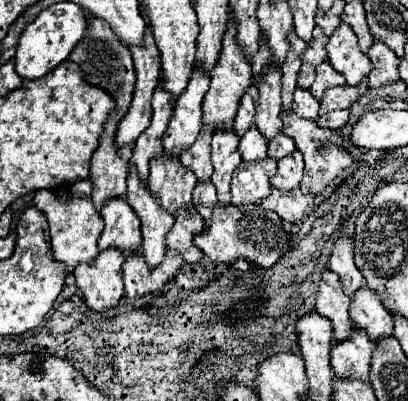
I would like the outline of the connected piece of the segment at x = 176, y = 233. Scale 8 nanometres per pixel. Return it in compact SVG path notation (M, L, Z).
M183 211L175 215L175 225L173 229L167 233L167 249L175 249L181 253L181 257L187 263L199 263L205 255L201 253L201 249L195 247L193 237L203 233L205 223L201 219L201 215L197 211Z

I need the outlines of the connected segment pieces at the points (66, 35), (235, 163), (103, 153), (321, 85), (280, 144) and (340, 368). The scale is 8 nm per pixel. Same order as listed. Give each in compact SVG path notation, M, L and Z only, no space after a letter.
M61 1L53 3L49 9L41 11L39 17L35 17L33 23L27 25L23 35L19 37L17 43L17 53L15 53L15 69L21 77L25 79L39 79L47 75L51 69L55 69L59 63L63 63L77 41L81 41L87 33L87 17L85 11L71 3L71 1Z
M215 131L213 133L213 151L211 151L211 161L213 161L213 177L211 183L217 189L219 203L227 207L231 203L231 175L241 163L241 155L237 153L239 137L235 137L233 131Z
M107 123L105 133L101 137L101 145L91 157L91 183L93 183L93 205L99 211L109 199L113 197L125 197L127 193L127 173L129 173L129 159L131 159L131 147L115 147L113 135L115 135L117 123Z
M325 61L325 63L321 63L321 65L317 67L317 77L315 77L315 83L311 85L309 91L313 93L315 99L321 101L325 89L337 87L337 85L345 85L345 77L341 77L341 73L337 73L337 71Z
M277 135L277 137L273 137L271 141L269 141L269 157L273 157L275 161L279 161L279 159L283 159L283 157L287 157L289 153L293 153L297 147L295 147L295 141L291 139L291 137L287 137L287 135Z
M353 327L353 333L347 341L335 343L331 349L331 367L337 377L345 379L359 379L369 383L369 369L371 369L371 355L377 345L369 341L369 337Z

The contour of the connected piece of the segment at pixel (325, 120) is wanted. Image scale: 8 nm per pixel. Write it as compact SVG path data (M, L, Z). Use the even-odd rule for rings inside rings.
M343 109L343 111L329 111L325 115L321 115L317 119L317 125L319 127L329 127L329 129L341 129L343 125L347 125L349 121L349 109Z

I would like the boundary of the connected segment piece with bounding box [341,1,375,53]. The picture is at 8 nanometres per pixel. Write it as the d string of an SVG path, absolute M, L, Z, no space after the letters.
M351 1L345 5L343 13L341 13L341 21L349 23L359 39L359 47L363 53L369 53L371 45L375 43L373 35L369 33L369 27L367 27L367 21L365 21L365 9L363 9L363 3L361 1Z

